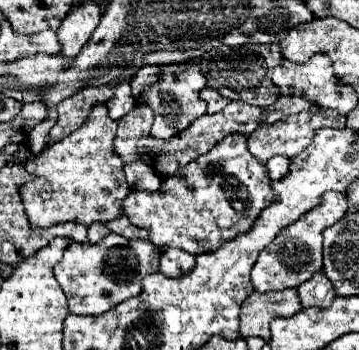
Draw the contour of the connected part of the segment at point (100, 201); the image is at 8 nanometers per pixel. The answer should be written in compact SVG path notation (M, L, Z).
M96 105L78 131L54 145L48 145L28 161L26 171L36 175L36 179L28 181L20 189L20 195L32 227L52 227L66 221L92 225L96 221L112 221L122 215L122 201L130 189L124 179L124 163L112 147L116 121L106 113L106 105Z

